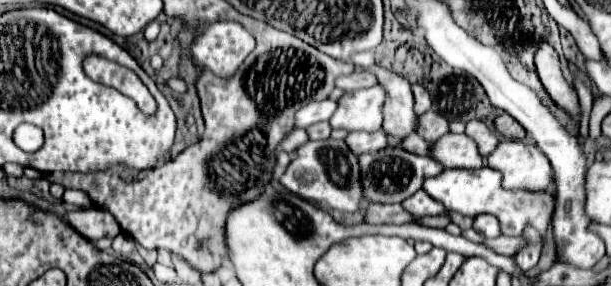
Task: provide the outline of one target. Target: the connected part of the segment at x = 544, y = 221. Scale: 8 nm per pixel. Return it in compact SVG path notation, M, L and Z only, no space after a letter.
M481 167L477 173L469 169L445 169L441 175L431 177L423 183L423 189L433 199L441 201L445 209L461 213L461 215L481 215L489 213L495 215L501 223L503 235L523 235L525 227L533 227L541 233L541 237L547 235L547 229L555 215L555 193L553 191L527 191L527 189L503 189L501 187L501 173L491 167Z

